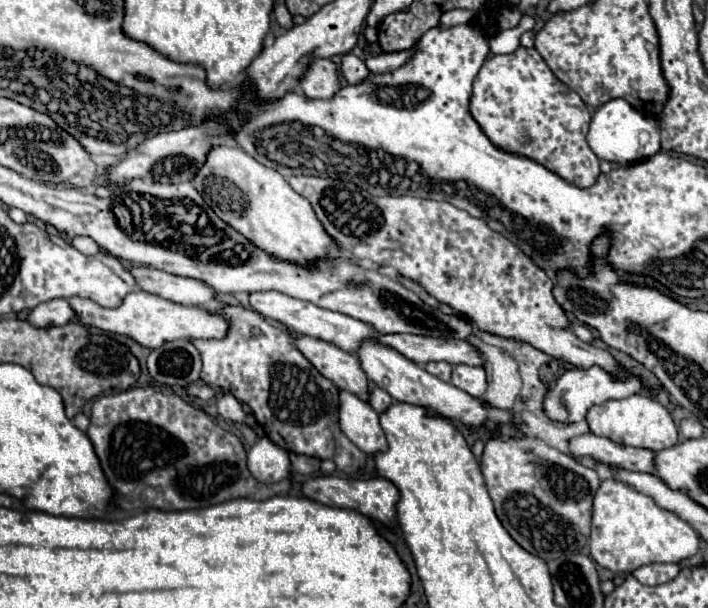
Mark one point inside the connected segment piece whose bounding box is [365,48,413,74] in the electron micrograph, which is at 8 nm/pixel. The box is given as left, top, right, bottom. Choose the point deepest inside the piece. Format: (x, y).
(382, 62)

